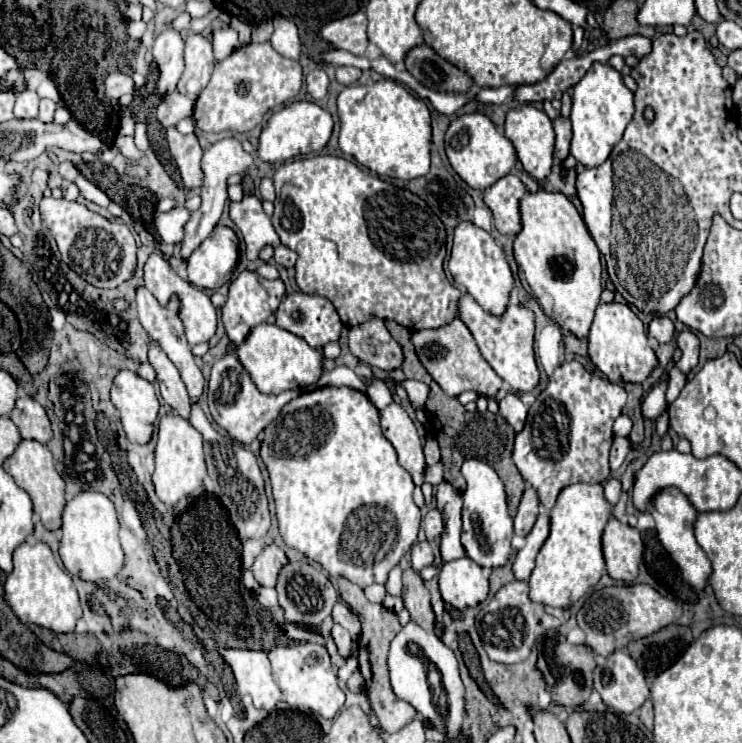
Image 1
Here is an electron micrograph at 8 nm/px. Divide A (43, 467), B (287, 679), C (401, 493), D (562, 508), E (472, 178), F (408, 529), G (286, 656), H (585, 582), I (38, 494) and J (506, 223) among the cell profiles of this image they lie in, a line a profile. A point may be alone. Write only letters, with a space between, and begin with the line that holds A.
A I
B G
C F
D H
E
J

